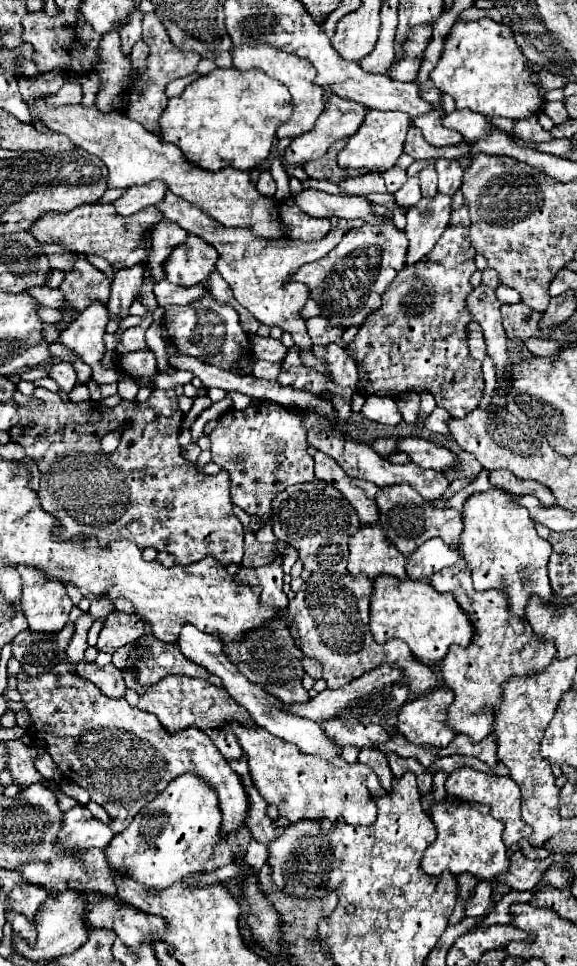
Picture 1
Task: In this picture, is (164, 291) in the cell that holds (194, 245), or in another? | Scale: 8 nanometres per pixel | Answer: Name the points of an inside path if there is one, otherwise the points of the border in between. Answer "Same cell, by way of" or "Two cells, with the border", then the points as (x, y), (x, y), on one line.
Two cells, with the border (166, 279), (169, 282), (171, 282), (171, 284), (176, 284), (177, 286), (184, 287), (205, 283)

